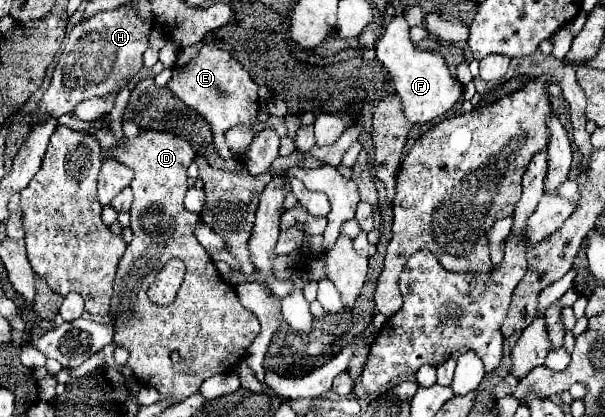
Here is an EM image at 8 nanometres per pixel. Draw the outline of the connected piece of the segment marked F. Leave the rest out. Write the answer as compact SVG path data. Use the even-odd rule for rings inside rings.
M397 17L389 23L385 33L375 43L377 59L388 73L392 74L397 95L403 101L403 111L411 123L427 123L435 117L445 115L461 97L461 83L451 77L443 57L433 51L417 49L409 39L409 25L403 17Z

